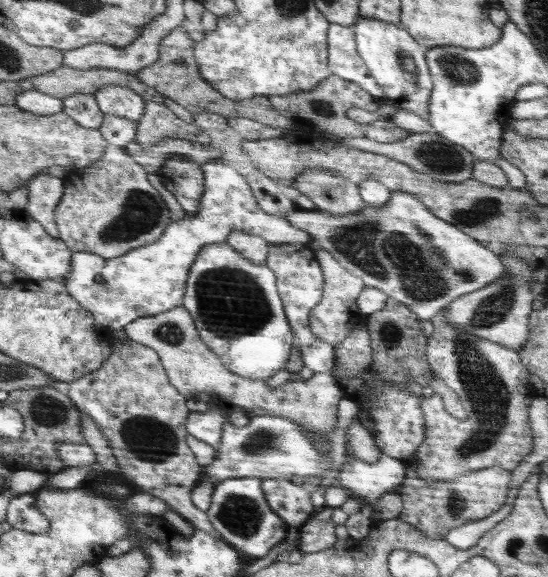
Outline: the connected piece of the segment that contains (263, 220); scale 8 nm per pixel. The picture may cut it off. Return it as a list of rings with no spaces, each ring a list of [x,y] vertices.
[[[224,159],[204,163],[202,173],[204,191],[198,213],[187,215],[182,221],[171,222],[156,242],[110,259],[90,252],[73,253],[72,274],[62,282],[69,294],[94,316],[96,323],[112,330],[122,330],[138,318],[181,306],[189,271],[196,263],[199,249],[211,243],[228,242],[234,231],[262,237],[270,244],[306,244],[309,241],[307,232],[293,227],[285,217],[262,211],[248,179],[232,169]]]

